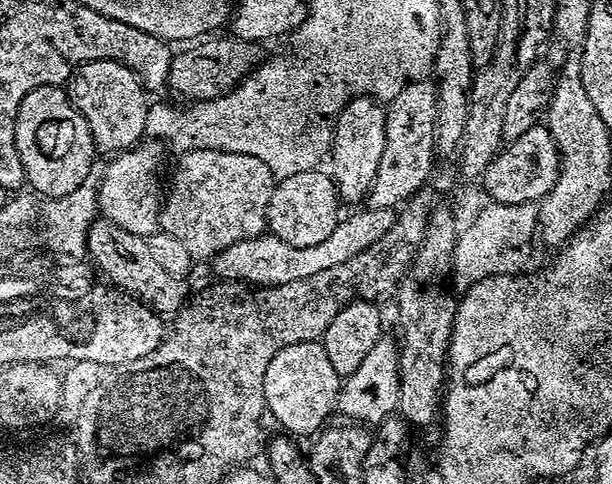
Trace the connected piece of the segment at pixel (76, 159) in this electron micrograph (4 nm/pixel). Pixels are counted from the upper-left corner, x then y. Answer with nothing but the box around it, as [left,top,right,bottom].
[16,86,98,199]

